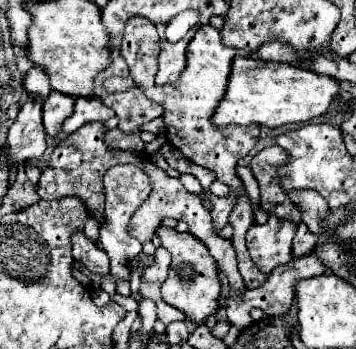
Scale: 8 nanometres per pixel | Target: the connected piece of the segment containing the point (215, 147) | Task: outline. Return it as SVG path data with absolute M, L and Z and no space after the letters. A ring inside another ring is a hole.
M131 18L123 30L121 52L131 68L133 80L147 92L147 96L151 96L151 100L165 106L163 120L167 126L167 140L185 158L213 170L217 174L217 180L225 182L231 190L237 190L237 188L241 190L243 182L239 180L235 166L255 146L259 138L259 126L257 124L215 126L211 120L211 116L215 114L215 108L225 96L229 74L231 74L231 62L237 56L237 48L225 46L217 28L209 24L199 28L191 44L187 46L187 72L183 72L177 84L169 84L169 86L155 86L153 78L149 74L143 74L143 48L145 48L145 20Z

